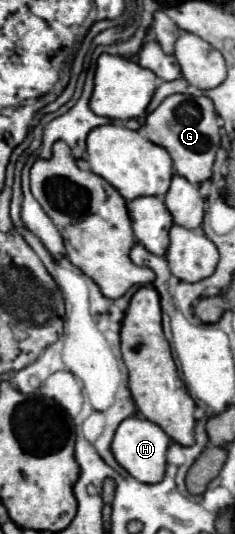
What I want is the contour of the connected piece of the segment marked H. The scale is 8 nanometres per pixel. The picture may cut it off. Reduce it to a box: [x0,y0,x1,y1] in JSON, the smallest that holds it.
[112,416,170,484]

